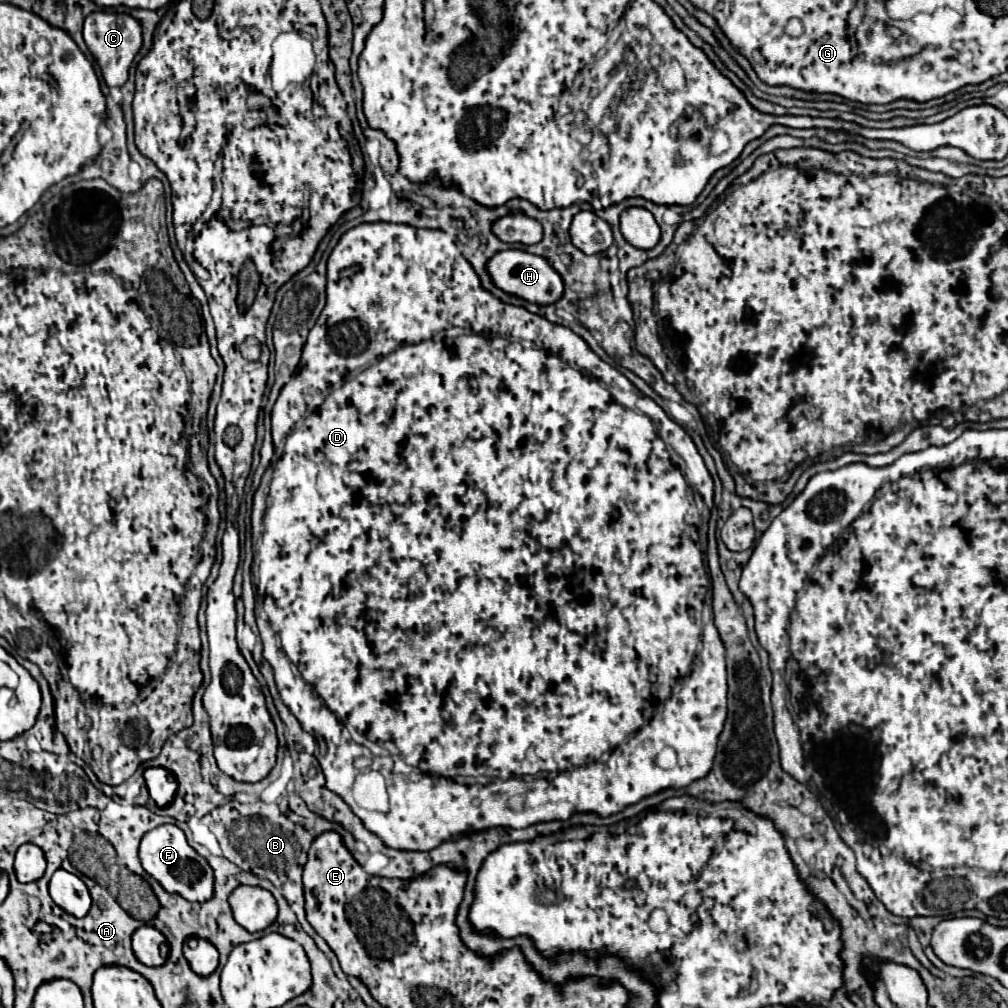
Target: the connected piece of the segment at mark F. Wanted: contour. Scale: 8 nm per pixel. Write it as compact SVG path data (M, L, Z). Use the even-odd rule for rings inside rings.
M162 824L144 834L140 844L140 862L144 870L162 884L170 894L180 894L190 902L206 902L214 894L214 870L210 864L186 842L184 832L174 824Z

